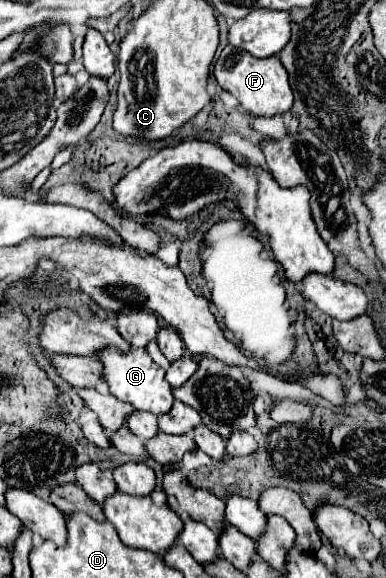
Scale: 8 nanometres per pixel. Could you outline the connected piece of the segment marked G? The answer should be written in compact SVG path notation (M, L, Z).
M104 349L98 359L104 365L104 381L108 383L114 397L134 405L138 411L148 411L154 415L164 415L172 409L172 387L166 385L164 371L150 359L146 349L134 349L130 353L122 353L118 349Z

